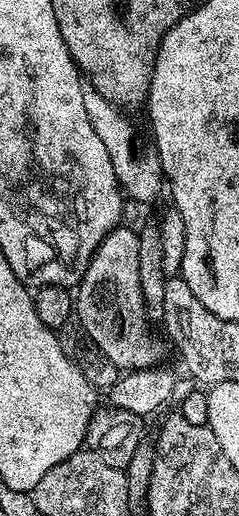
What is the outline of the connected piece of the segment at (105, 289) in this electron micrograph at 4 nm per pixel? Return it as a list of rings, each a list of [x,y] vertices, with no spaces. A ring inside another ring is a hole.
[[[118,226],[110,230],[99,242],[99,246],[89,259],[85,273],[81,276],[80,284],[75,288],[75,316],[85,327],[85,332],[91,344],[101,352],[118,370],[136,370],[139,368],[156,368],[165,356],[166,341],[160,335],[149,332],[145,325],[147,315],[144,298],[140,294],[139,286],[139,242],[140,235],[136,231]]]

